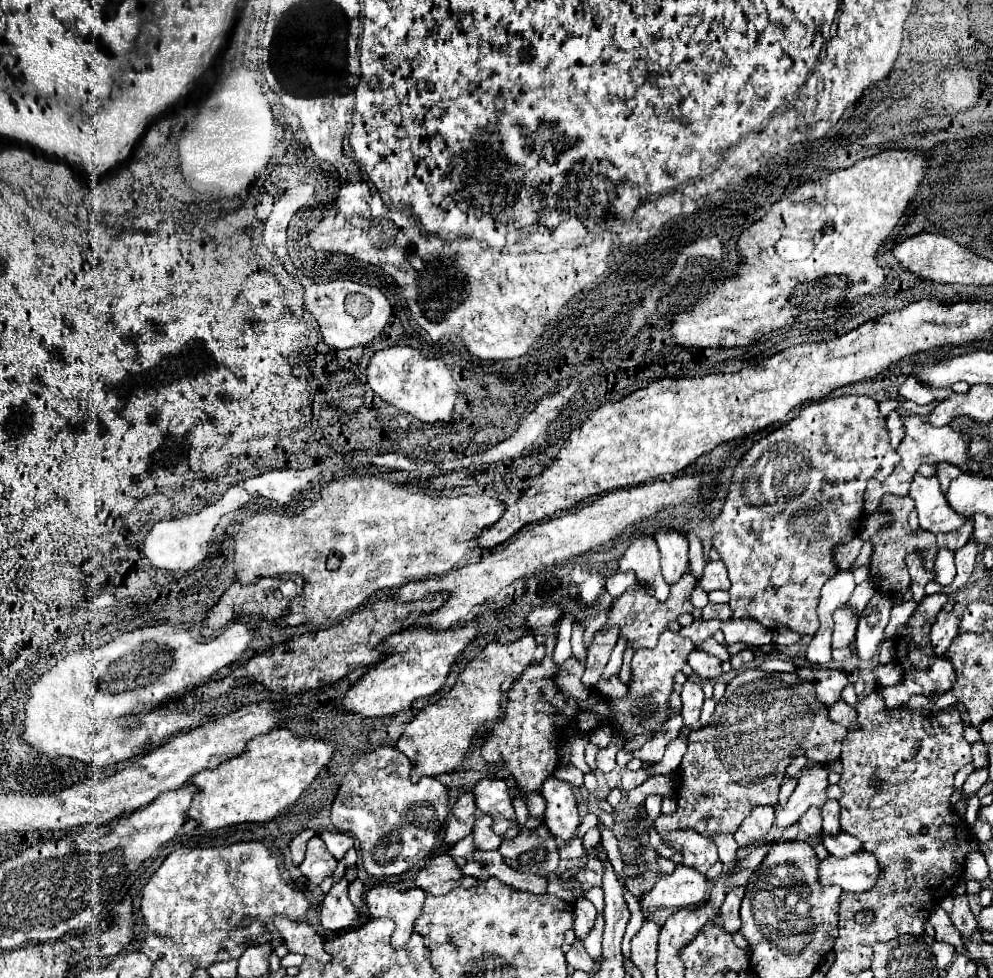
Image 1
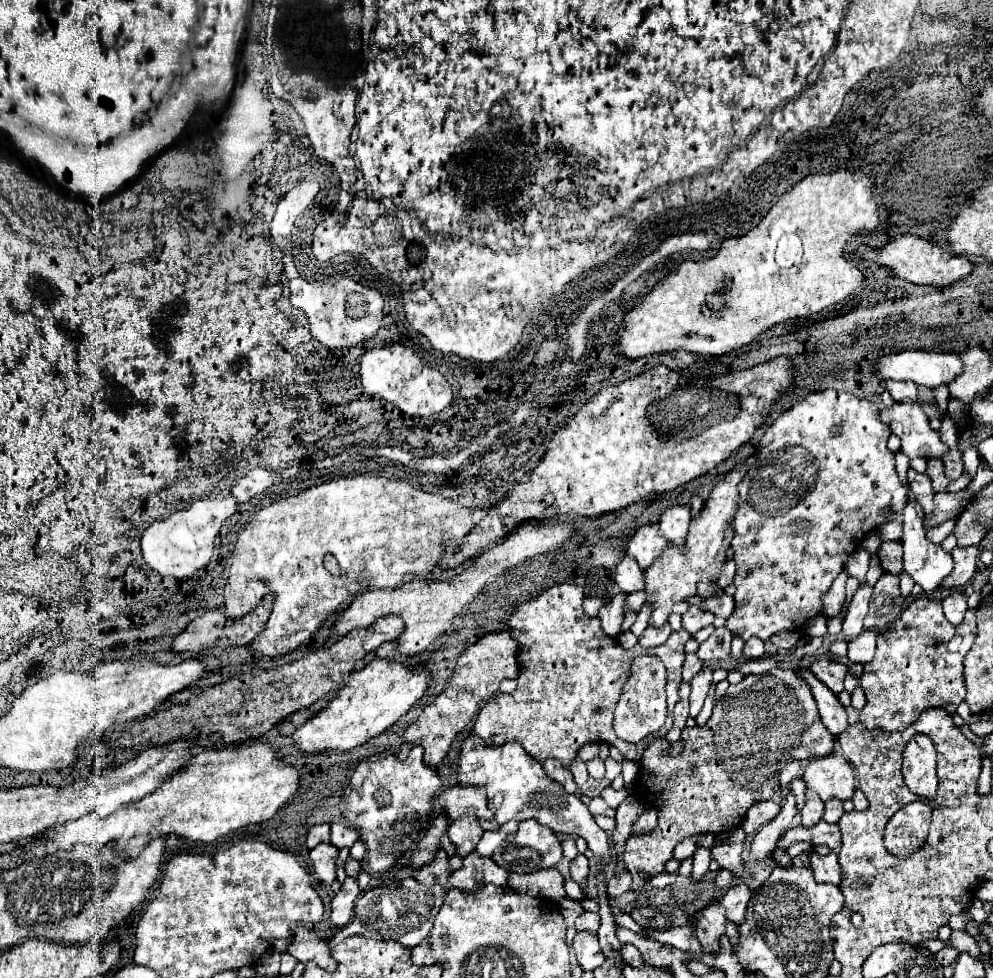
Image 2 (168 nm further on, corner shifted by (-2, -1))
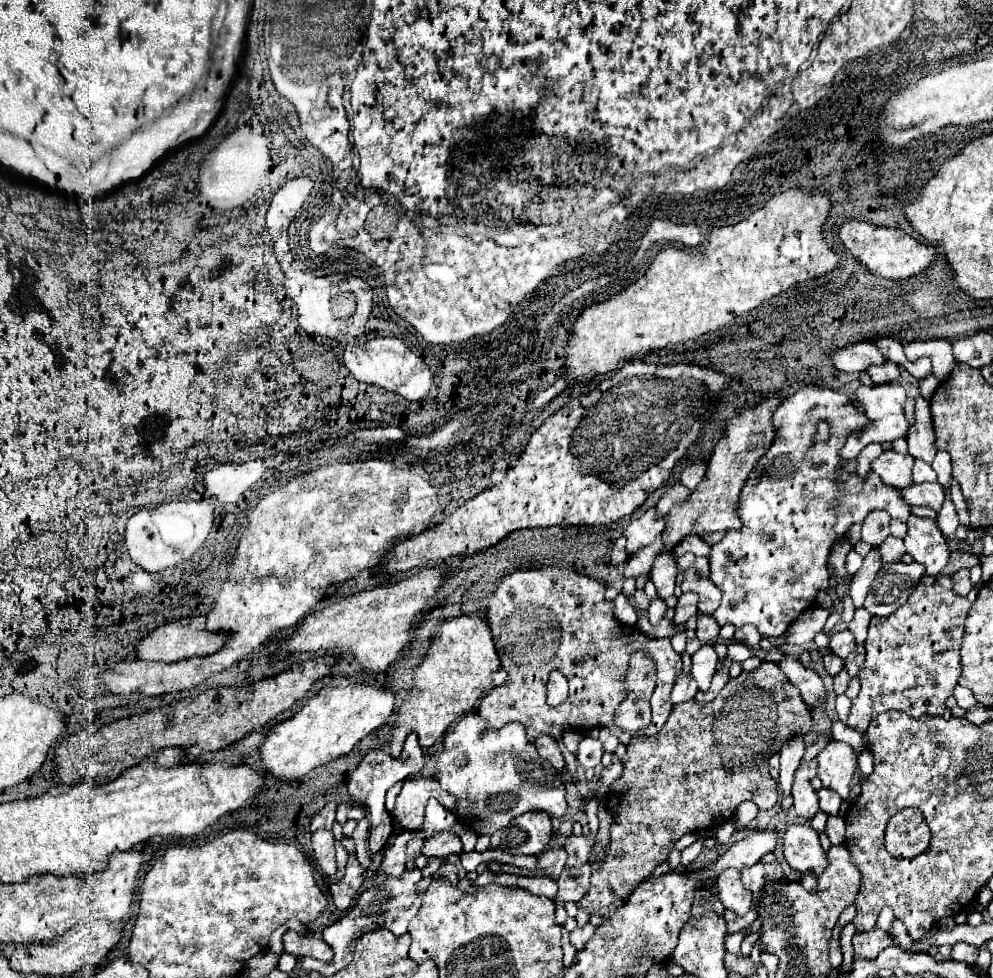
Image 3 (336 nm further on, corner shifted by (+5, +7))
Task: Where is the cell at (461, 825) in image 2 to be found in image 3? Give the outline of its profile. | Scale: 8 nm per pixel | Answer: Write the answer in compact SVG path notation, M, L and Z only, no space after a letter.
M454 830L434 832L430 838L424 840L424 848L422 848L422 854L430 858L442 858L458 852L462 852L462 842Z

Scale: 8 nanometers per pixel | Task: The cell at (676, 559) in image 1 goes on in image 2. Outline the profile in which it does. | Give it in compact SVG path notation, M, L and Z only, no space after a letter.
M675 504L675 506L669 506L663 512L663 516L661 516L659 534L665 536L675 546L683 548L689 522L691 522L691 504Z

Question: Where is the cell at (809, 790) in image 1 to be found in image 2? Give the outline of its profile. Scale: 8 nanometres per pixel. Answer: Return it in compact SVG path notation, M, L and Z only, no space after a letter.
M823 756L813 758L805 768L805 782L807 788L819 792L821 800L827 802L829 798L849 800L855 792L855 772L849 760L843 756Z

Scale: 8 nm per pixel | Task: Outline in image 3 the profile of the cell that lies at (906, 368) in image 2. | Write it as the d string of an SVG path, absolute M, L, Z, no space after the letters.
M862 340L852 346L834 350L830 360L842 372L866 372L872 364L884 364L886 356L874 342Z

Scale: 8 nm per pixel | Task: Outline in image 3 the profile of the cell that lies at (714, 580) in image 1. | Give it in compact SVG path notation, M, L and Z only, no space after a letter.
M688 536L688 538L682 540L682 550L684 552L692 552L694 556L708 558L710 556L710 548L712 548L712 544L702 540L700 536Z

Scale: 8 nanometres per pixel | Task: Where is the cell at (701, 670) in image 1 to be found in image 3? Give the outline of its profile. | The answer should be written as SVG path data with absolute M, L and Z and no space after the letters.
M700 614L698 628L696 628L698 640L702 644L712 644L718 640L718 632L720 632L720 626L716 624L716 620L712 620L712 616L708 616L708 614Z

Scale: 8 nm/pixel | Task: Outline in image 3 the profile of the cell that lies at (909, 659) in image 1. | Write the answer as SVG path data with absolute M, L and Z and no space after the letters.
M942 576L932 586L918 584L910 594L908 602L900 606L896 612L892 612L890 616L884 618L874 616L870 620L868 638L864 642L866 662L862 672L858 674L862 688L860 694L852 700L852 708L846 724L862 734L866 732L870 720L886 710L900 710L912 718L920 718L924 714L942 716L946 710L944 702L948 696L952 696L960 678L960 644L964 636L964 618L968 610L970 610L970 602L966 598L956 596L952 592L950 578Z

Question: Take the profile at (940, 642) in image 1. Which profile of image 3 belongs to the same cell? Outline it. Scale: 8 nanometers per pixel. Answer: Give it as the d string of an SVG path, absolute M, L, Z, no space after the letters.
M964 568L958 570L956 574L950 576L950 580L952 580L952 590L956 590L958 596L968 596L968 592L970 592L970 588L972 588L968 570L964 570Z

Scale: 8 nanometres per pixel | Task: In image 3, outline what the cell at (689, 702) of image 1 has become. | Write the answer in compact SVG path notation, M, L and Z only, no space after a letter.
M710 644L702 646L692 656L692 678L696 678L700 692L706 692L710 688L710 680L716 672L716 660L718 660L718 656Z

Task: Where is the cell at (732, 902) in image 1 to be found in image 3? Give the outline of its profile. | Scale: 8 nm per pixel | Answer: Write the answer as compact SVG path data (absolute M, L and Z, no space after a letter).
M734 868L724 870L716 880L716 896L726 910L744 916L752 906L752 892L748 892L740 882L740 872Z

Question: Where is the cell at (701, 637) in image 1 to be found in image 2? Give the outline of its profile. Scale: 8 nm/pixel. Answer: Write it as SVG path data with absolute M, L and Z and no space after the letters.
M689 606L689 610L683 614L683 628L689 632L689 634L695 634L697 630L713 624L715 616L711 612L705 612L697 606Z

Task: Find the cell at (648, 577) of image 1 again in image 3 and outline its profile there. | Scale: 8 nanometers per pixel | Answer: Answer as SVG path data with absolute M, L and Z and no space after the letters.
M654 508L646 510L638 520L632 520L624 530L624 536L628 540L626 544L628 554L636 554L640 548L652 544L662 530L664 530L664 520L656 518L656 510Z

